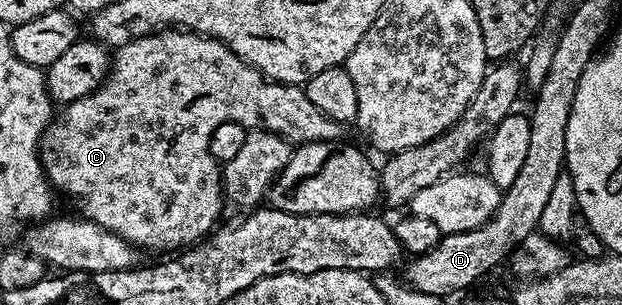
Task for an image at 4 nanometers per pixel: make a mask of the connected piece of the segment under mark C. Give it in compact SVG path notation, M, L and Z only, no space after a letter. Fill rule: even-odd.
M162 27L157 31L145 33L142 37L132 39L132 43L124 43L113 50L110 71L106 75L101 87L90 93L84 99L76 99L71 105L65 106L66 113L55 116L50 126L42 133L42 140L38 146L38 157L42 161L42 169L46 173L46 180L59 194L71 197L78 204L83 218L96 225L103 225L108 231L120 235L128 244L139 251L147 249L150 253L166 255L171 251L181 250L183 247L193 246L201 242L219 224L218 216L224 206L222 191L222 170L219 161L210 154L210 140L212 131L220 127L220 123L240 123L247 127L267 129L291 143L305 143L307 141L338 141L341 138L343 126L339 122L328 119L324 111L320 111L308 100L305 88L301 85L282 85L279 81L271 81L258 69L254 69L240 55L236 55L222 41L182 27Z

